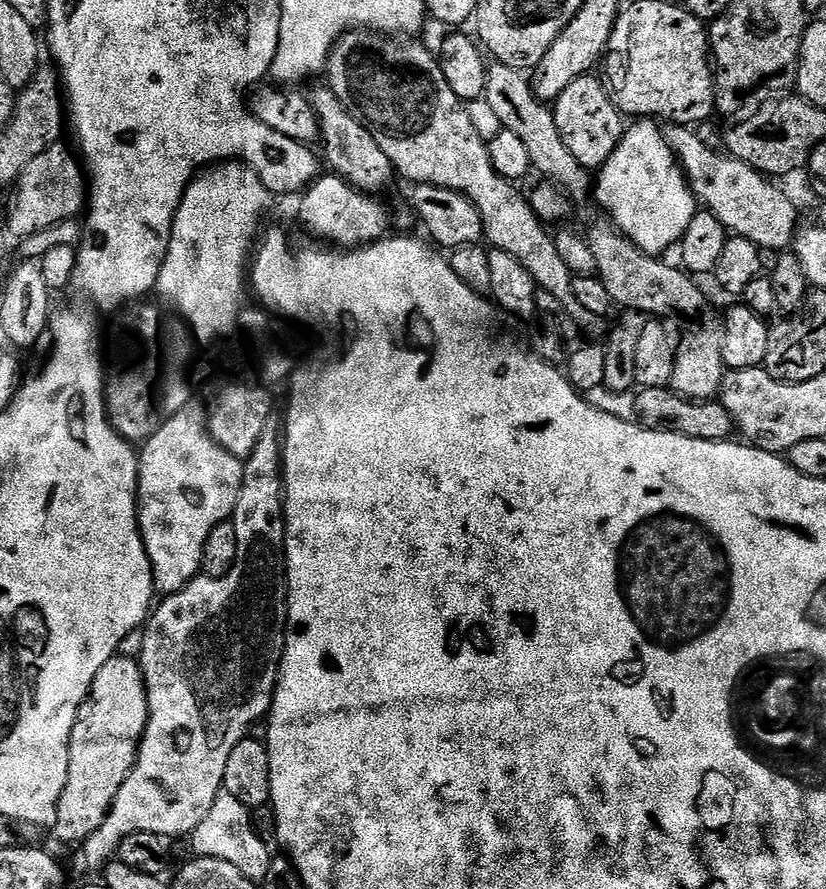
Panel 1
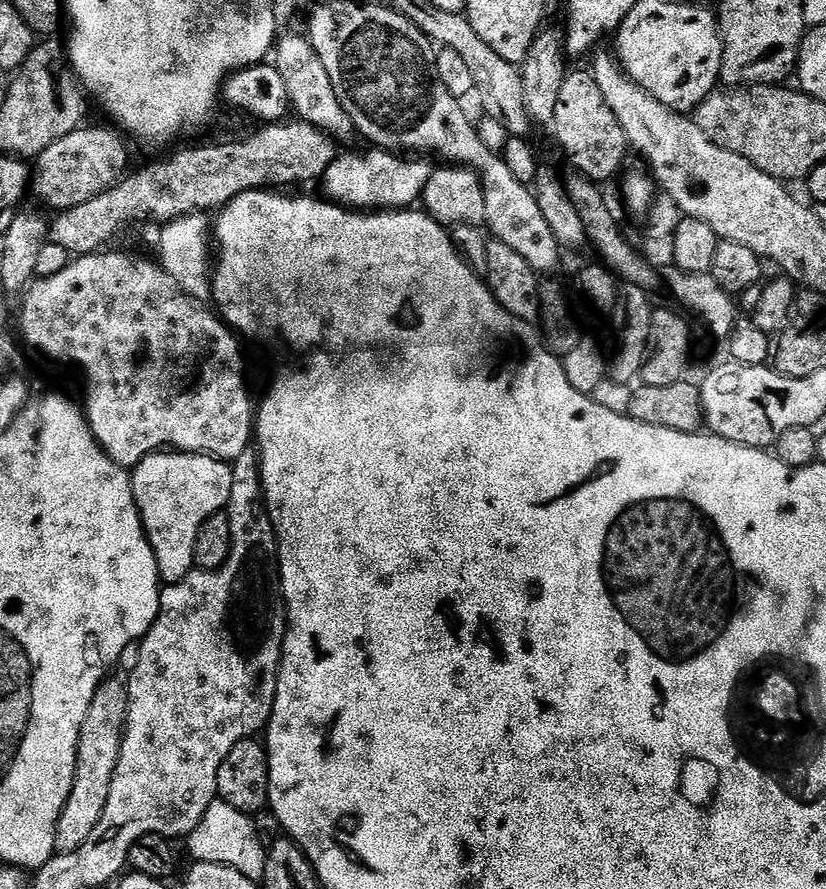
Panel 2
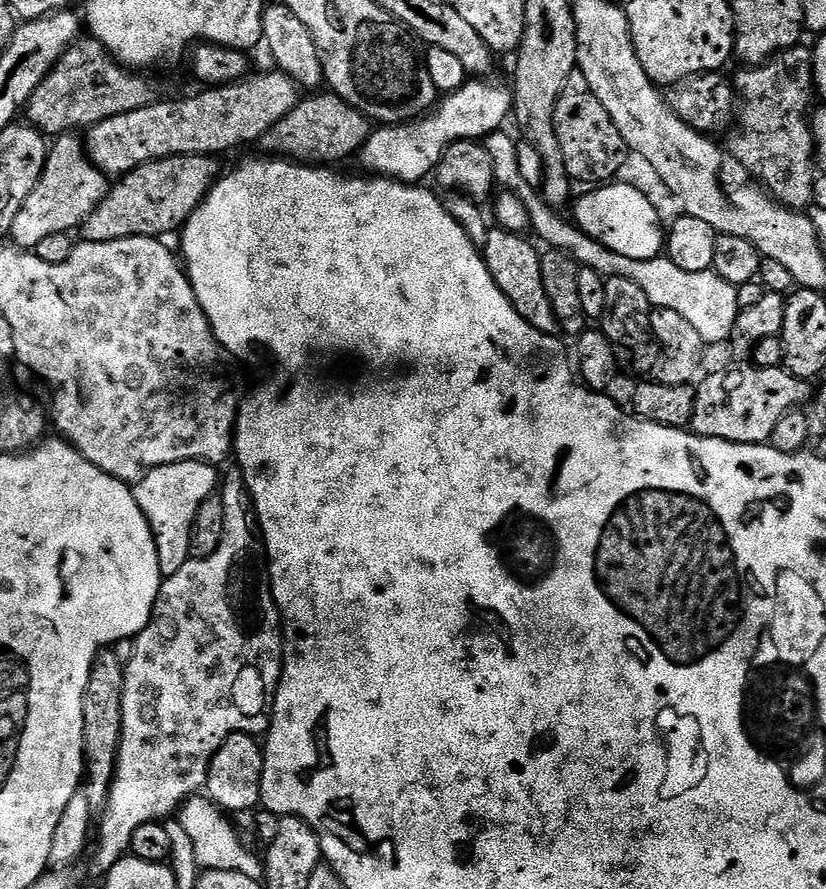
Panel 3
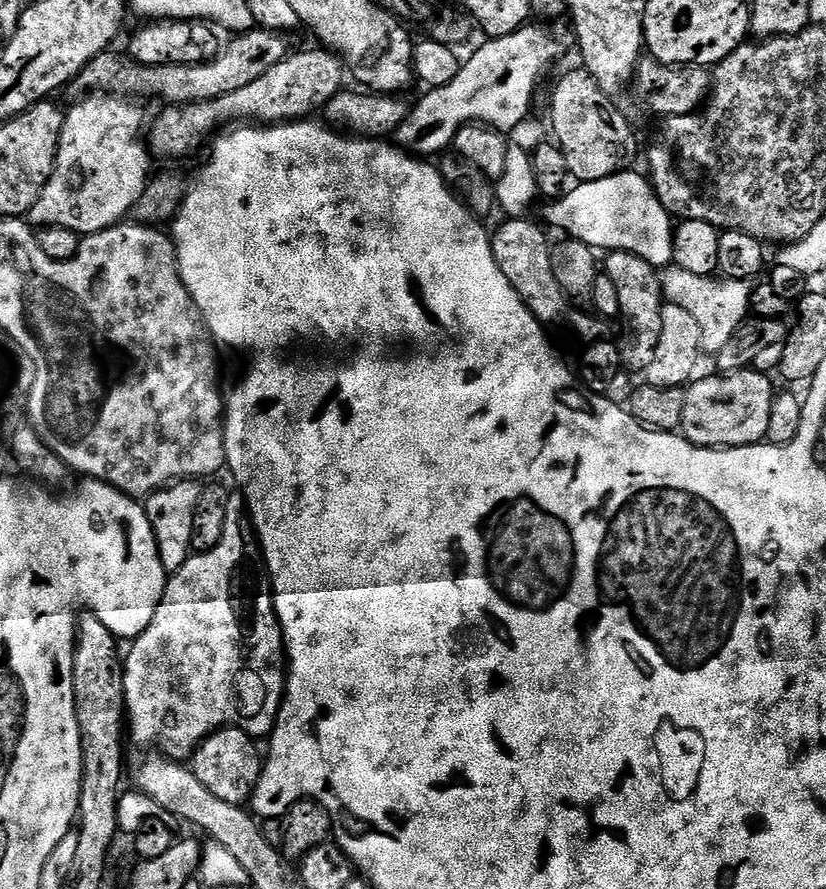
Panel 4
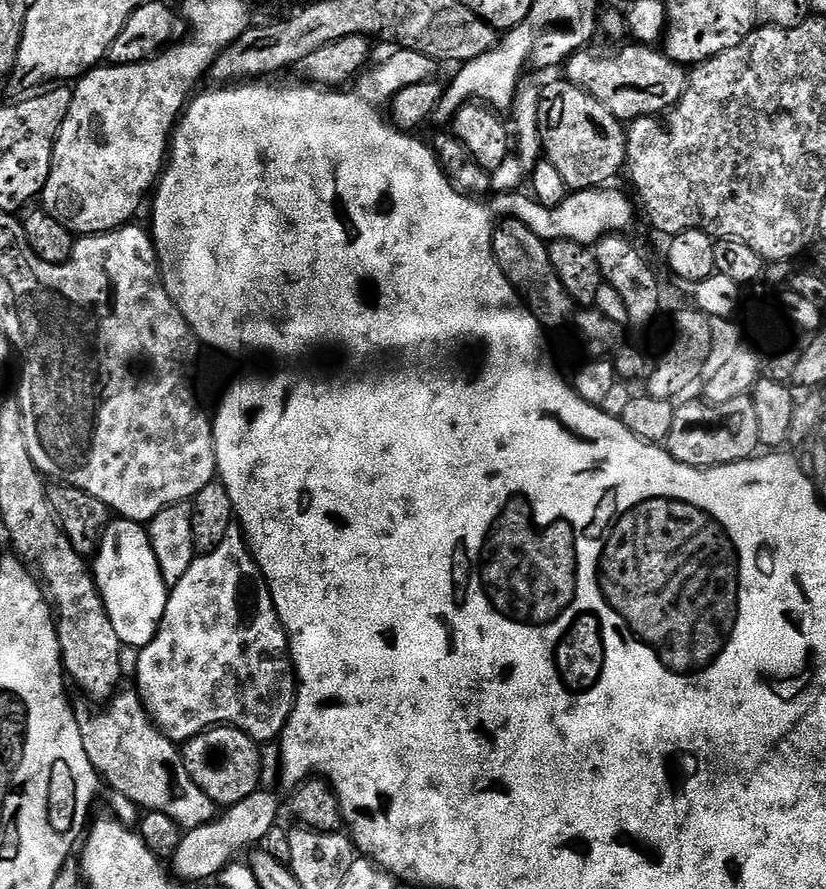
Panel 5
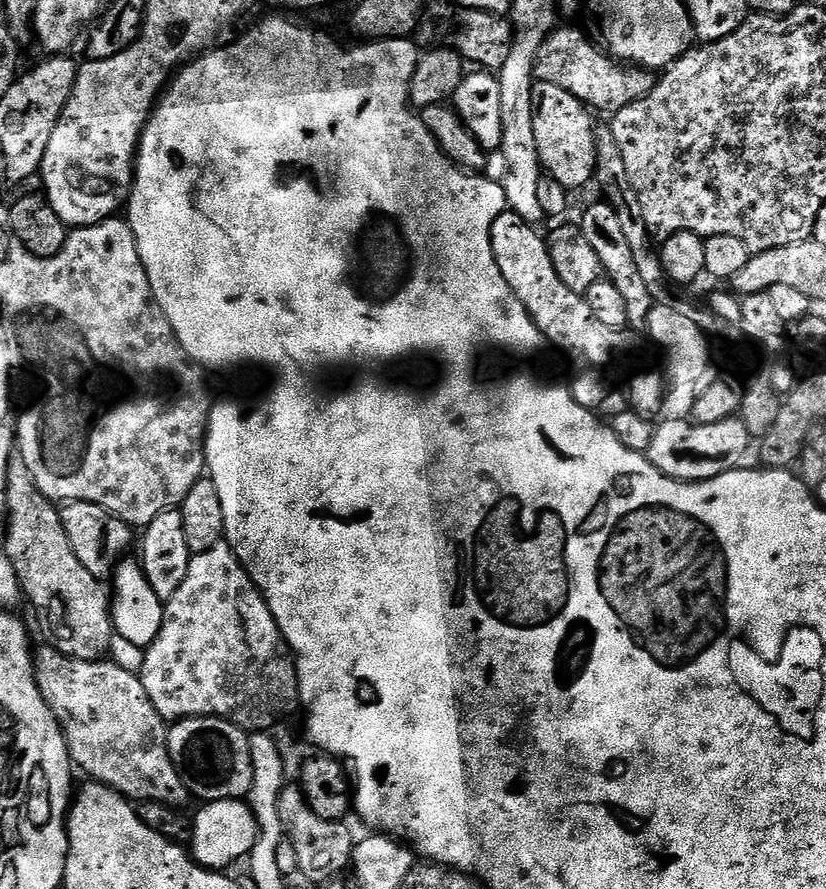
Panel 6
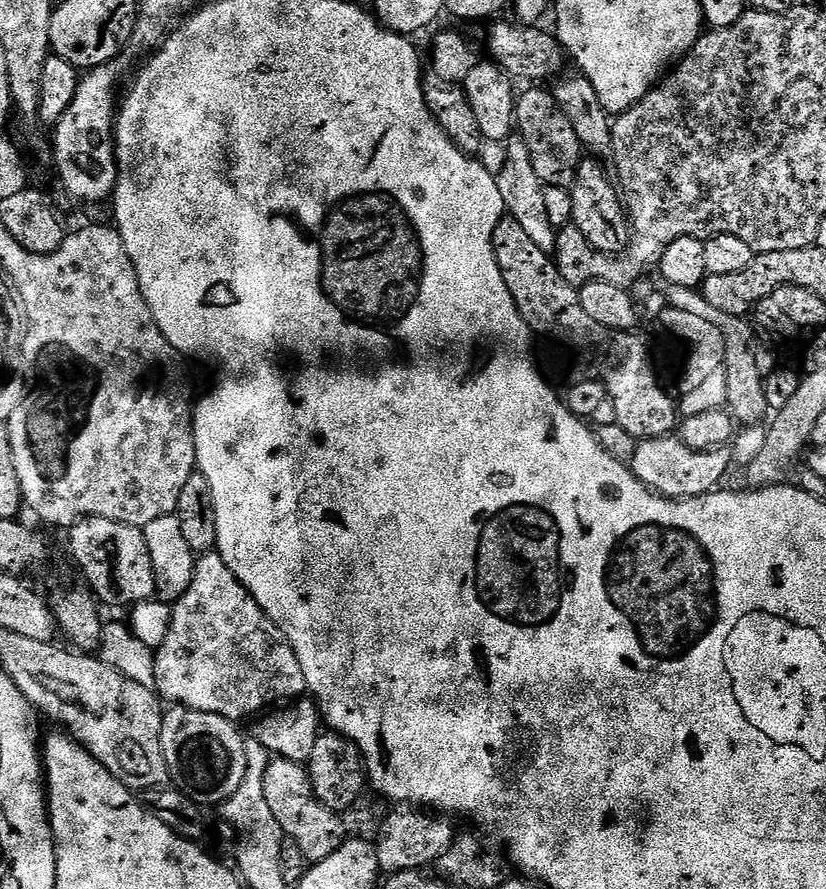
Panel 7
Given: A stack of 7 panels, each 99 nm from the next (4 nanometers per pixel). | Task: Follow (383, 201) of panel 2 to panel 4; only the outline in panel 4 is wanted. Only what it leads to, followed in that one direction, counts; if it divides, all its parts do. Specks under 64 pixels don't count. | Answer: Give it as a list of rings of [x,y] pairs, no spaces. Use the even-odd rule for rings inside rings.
[[[522,27],[508,36],[485,39],[485,44],[469,60],[465,59],[456,73],[443,81],[445,84],[441,88],[426,93],[414,104],[408,113],[408,120],[402,122],[394,134],[395,143],[417,158],[433,158],[451,149],[458,130],[468,124],[511,134],[527,118],[544,71],[570,44],[569,37],[567,40],[564,36],[548,36],[546,29],[532,27]]]

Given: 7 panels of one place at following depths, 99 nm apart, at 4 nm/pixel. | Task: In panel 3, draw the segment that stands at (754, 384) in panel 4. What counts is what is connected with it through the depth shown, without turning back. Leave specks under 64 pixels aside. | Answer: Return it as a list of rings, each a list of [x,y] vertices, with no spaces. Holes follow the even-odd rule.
[[[783,367],[732,368],[725,376],[708,376],[695,389],[691,431],[698,436],[729,440],[735,444],[762,444],[771,441],[774,426],[808,396],[803,379]]]

